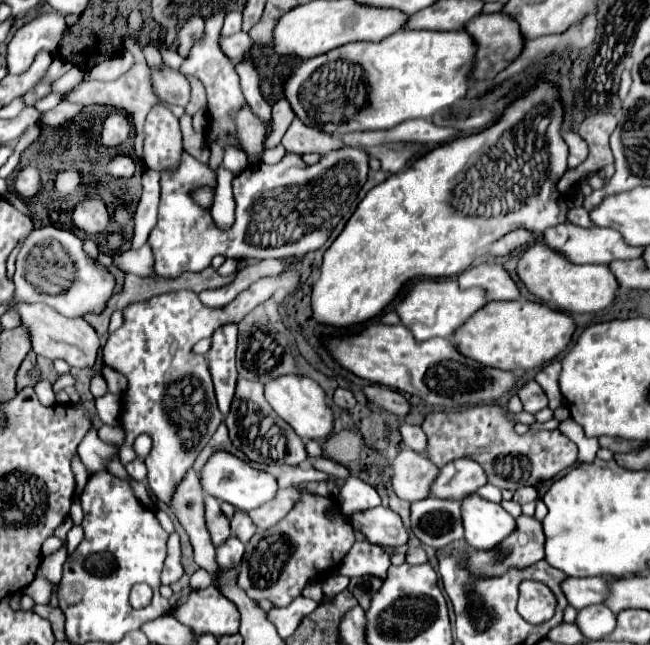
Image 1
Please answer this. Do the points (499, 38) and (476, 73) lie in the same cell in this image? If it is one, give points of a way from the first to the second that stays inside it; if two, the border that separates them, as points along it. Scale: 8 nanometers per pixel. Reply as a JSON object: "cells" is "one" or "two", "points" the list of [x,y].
{"cells":"one","points":[[488,56]]}

